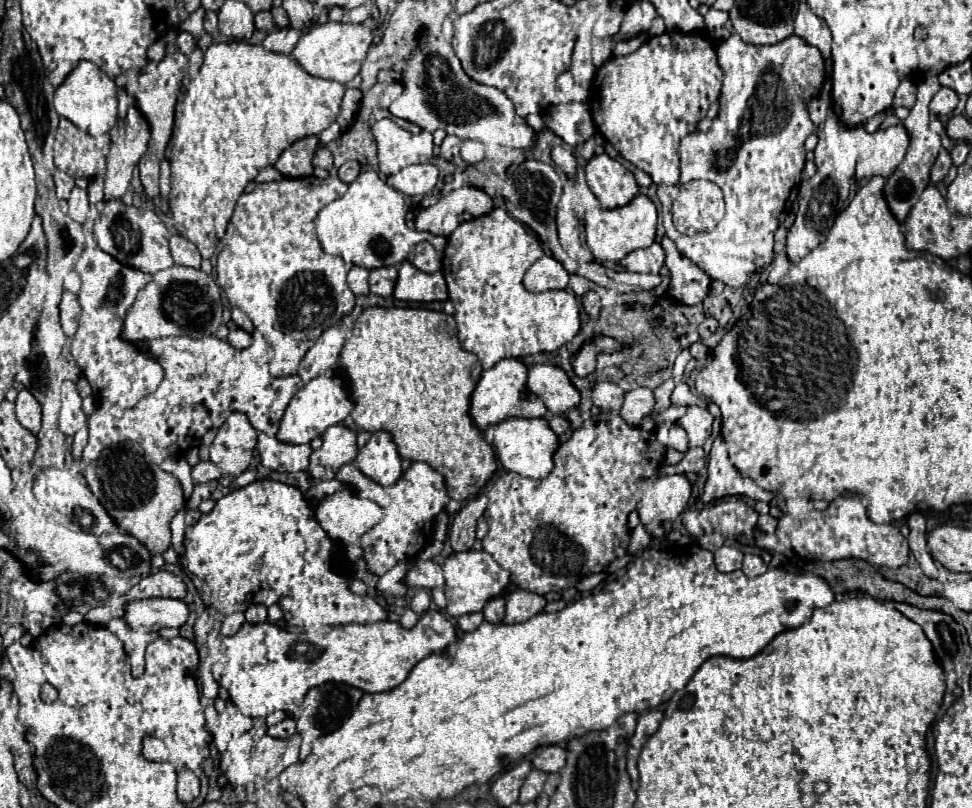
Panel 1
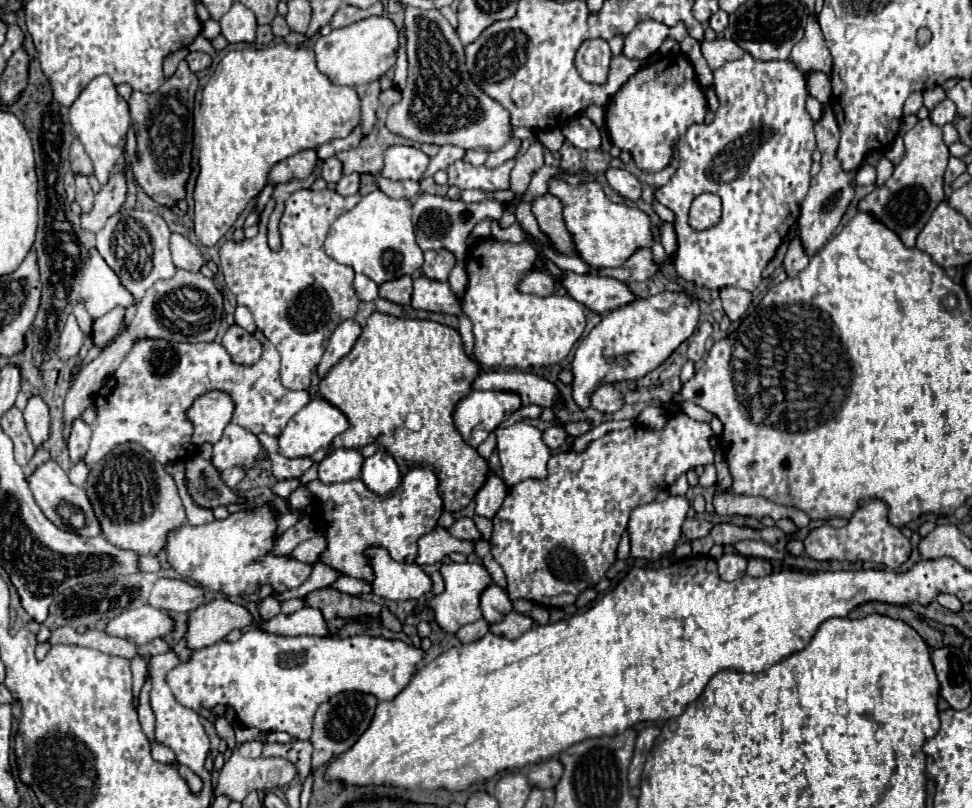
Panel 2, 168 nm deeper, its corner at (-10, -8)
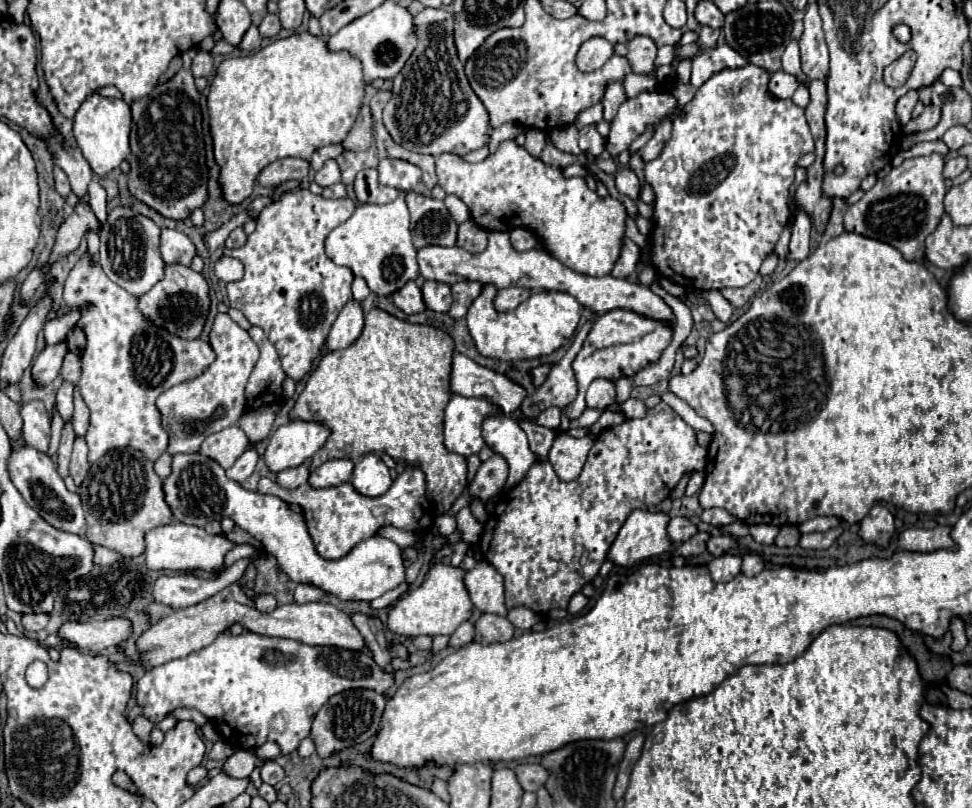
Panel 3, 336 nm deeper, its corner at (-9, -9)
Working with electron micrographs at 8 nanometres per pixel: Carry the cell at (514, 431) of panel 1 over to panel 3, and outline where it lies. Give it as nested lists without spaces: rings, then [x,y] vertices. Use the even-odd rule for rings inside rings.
[[[494,413],[484,419],[482,437],[494,453],[500,453],[508,461],[510,475],[506,481],[506,489],[512,489],[524,479],[528,469],[536,461],[536,455],[528,447],[526,433],[520,429],[516,419]]]

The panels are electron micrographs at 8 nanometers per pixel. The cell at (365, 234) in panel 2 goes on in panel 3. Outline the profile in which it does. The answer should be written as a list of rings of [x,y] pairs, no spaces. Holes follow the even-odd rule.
[[[404,193],[386,205],[358,205],[354,215],[328,235],[326,255],[336,265],[350,267],[354,275],[364,277],[370,291],[378,297],[388,297],[408,281],[414,281],[418,277],[418,263]]]

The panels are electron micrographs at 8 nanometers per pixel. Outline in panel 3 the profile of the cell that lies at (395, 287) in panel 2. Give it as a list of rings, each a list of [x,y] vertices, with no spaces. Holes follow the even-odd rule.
[[[408,281],[400,291],[396,291],[392,295],[392,301],[398,309],[402,309],[404,313],[412,315],[412,313],[422,313],[426,309],[422,293],[418,289],[418,285],[414,281]]]

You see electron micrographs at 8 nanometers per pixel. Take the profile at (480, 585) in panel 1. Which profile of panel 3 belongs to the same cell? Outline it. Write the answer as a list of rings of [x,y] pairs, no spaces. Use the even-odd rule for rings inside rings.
[[[434,563],[426,573],[420,587],[408,591],[390,611],[386,627],[408,639],[416,639],[420,635],[452,635],[460,623],[470,619],[472,601],[464,587],[464,571],[460,567],[452,567],[446,563]]]

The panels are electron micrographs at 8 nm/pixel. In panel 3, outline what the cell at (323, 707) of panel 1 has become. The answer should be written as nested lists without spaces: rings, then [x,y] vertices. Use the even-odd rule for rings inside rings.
[[[350,689],[330,697],[330,701],[318,711],[312,725],[312,741],[316,743],[316,753],[320,757],[330,757],[336,751],[352,747],[356,743],[366,741],[374,733],[378,733],[378,723],[382,719],[382,711],[386,705],[386,697],[382,693],[370,689]]]

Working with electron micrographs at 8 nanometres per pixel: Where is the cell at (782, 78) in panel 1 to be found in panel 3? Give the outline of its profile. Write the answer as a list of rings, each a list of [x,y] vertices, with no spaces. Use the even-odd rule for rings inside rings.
[[[746,65],[744,69],[724,69],[716,75],[712,75],[698,91],[696,97],[684,105],[682,113],[674,119],[674,129],[672,129],[672,137],[668,139],[668,143],[664,145],[664,149],[660,151],[660,157],[656,157],[654,161],[650,161],[644,169],[646,173],[646,181],[652,185],[656,199],[654,199],[654,213],[652,213],[652,231],[648,235],[648,243],[650,243],[650,253],[652,253],[652,267],[656,273],[660,273],[662,277],[686,287],[686,289],[724,289],[724,287],[744,287],[750,281],[754,281],[754,277],[758,275],[758,269],[762,265],[762,261],[774,251],[774,245],[784,229],[784,225],[788,223],[790,217],[790,207],[788,207],[788,187],[794,181],[794,171],[796,171],[796,161],[814,151],[814,139],[810,135],[806,117],[804,117],[804,109],[796,107],[790,99],[774,99],[768,93],[768,81],[770,81],[770,73],[756,67],[756,65]]]

